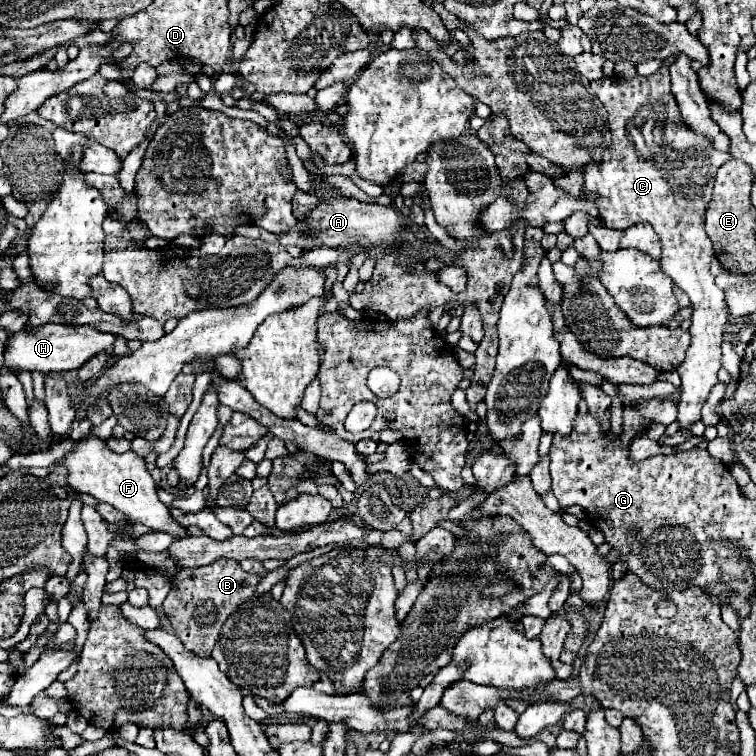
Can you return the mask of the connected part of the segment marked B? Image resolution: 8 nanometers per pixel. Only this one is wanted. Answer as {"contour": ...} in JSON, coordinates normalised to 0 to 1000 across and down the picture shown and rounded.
{"contour":[[[287,741],[269,751],[245,751],[226,767],[226,780],[218,791],[218,815],[242,854],[261,868],[279,868],[282,852],[295,823],[329,791],[340,788],[337,775],[348,767],[345,759],[324,757],[313,741]]]}

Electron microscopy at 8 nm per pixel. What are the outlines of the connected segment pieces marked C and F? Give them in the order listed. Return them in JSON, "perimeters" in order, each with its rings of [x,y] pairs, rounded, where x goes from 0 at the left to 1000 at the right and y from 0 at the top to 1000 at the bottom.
{"perimeters":[[[[877,79],[877,87],[864,101],[840,101],[840,103],[821,103],[821,101],[798,101],[795,106],[784,106],[782,116],[787,127],[798,135],[800,146],[806,148],[806,175],[808,175],[808,196],[798,204],[795,217],[782,217],[771,225],[771,246],[776,254],[787,254],[792,262],[787,265],[795,291],[800,299],[811,304],[827,304],[837,296],[858,294],[874,317],[874,360],[880,360],[914,397],[917,418],[914,418],[914,458],[909,463],[909,474],[896,487],[901,495],[901,526],[896,532],[896,558],[898,571],[914,571],[914,561],[927,553],[927,540],[935,529],[940,513],[951,505],[948,489],[954,487],[954,452],[959,439],[959,426],[964,418],[964,407],[956,397],[956,384],[951,384],[943,373],[938,360],[938,347],[946,341],[943,323],[933,307],[930,288],[933,288],[933,270],[938,270],[938,259],[943,254],[943,228],[967,209],[964,201],[948,201],[933,180],[922,180],[911,175],[911,169],[901,161],[901,151],[896,135],[890,132],[888,114],[885,114],[885,82]]],[[[112,553],[107,558],[97,558],[91,579],[102,582],[104,590],[94,595],[81,611],[91,619],[91,643],[102,651],[120,653],[123,659],[147,667],[152,675],[168,683],[171,693],[189,693],[202,701],[213,701],[218,706],[226,706],[231,712],[247,709],[247,698],[239,696],[229,683],[224,680],[224,672],[208,659],[208,646],[200,632],[200,627],[192,619],[192,608],[181,603],[179,598],[152,601],[142,593],[139,582],[118,577],[120,558]]]]}

